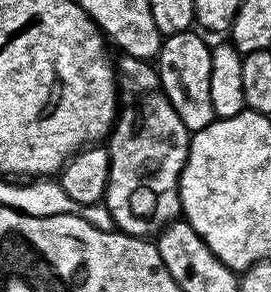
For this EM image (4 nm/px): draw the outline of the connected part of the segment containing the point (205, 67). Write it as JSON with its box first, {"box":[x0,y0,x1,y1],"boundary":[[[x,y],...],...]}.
{"box":[158,31,217,131],"boundary":[[[196,31],[170,35],[163,38],[158,54],[160,88],[170,99],[174,111],[178,111],[178,119],[182,119],[182,123],[186,123],[190,131],[206,127],[217,118],[214,103],[210,103],[212,45],[204,42],[203,39],[205,40]]]}

